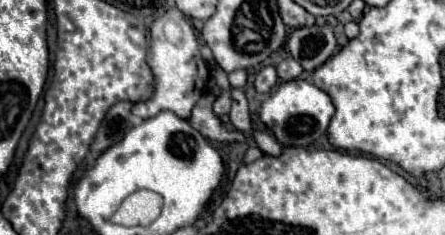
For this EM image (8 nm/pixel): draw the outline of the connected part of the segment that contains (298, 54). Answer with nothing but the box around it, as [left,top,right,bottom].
[288,23,336,71]

